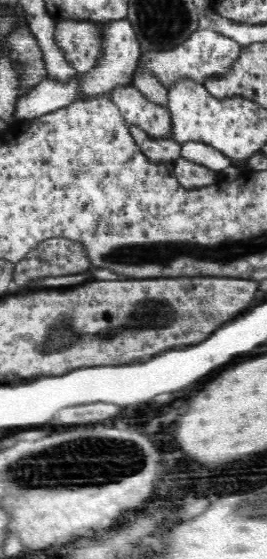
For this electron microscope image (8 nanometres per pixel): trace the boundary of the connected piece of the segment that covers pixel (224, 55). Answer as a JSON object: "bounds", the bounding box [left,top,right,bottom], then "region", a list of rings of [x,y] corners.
{"bounds":[136,25,242,89],"region":[[[202,25],[187,38],[186,42],[173,49],[142,53],[136,72],[149,71],[167,89],[170,85],[176,84],[180,77],[190,77],[198,84],[204,85],[208,77],[226,74],[228,70],[232,69],[233,61],[239,56],[242,47],[239,42],[220,34],[214,28]]]}

